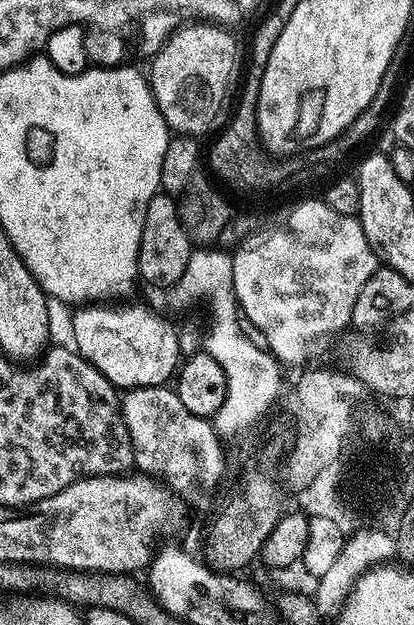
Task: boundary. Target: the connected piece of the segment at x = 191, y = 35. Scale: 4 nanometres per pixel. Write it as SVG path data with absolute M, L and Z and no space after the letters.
M189 22L177 28L160 51L151 56L148 82L171 132L200 137L219 117L236 71L236 39L228 30L227 26L213 22Z

